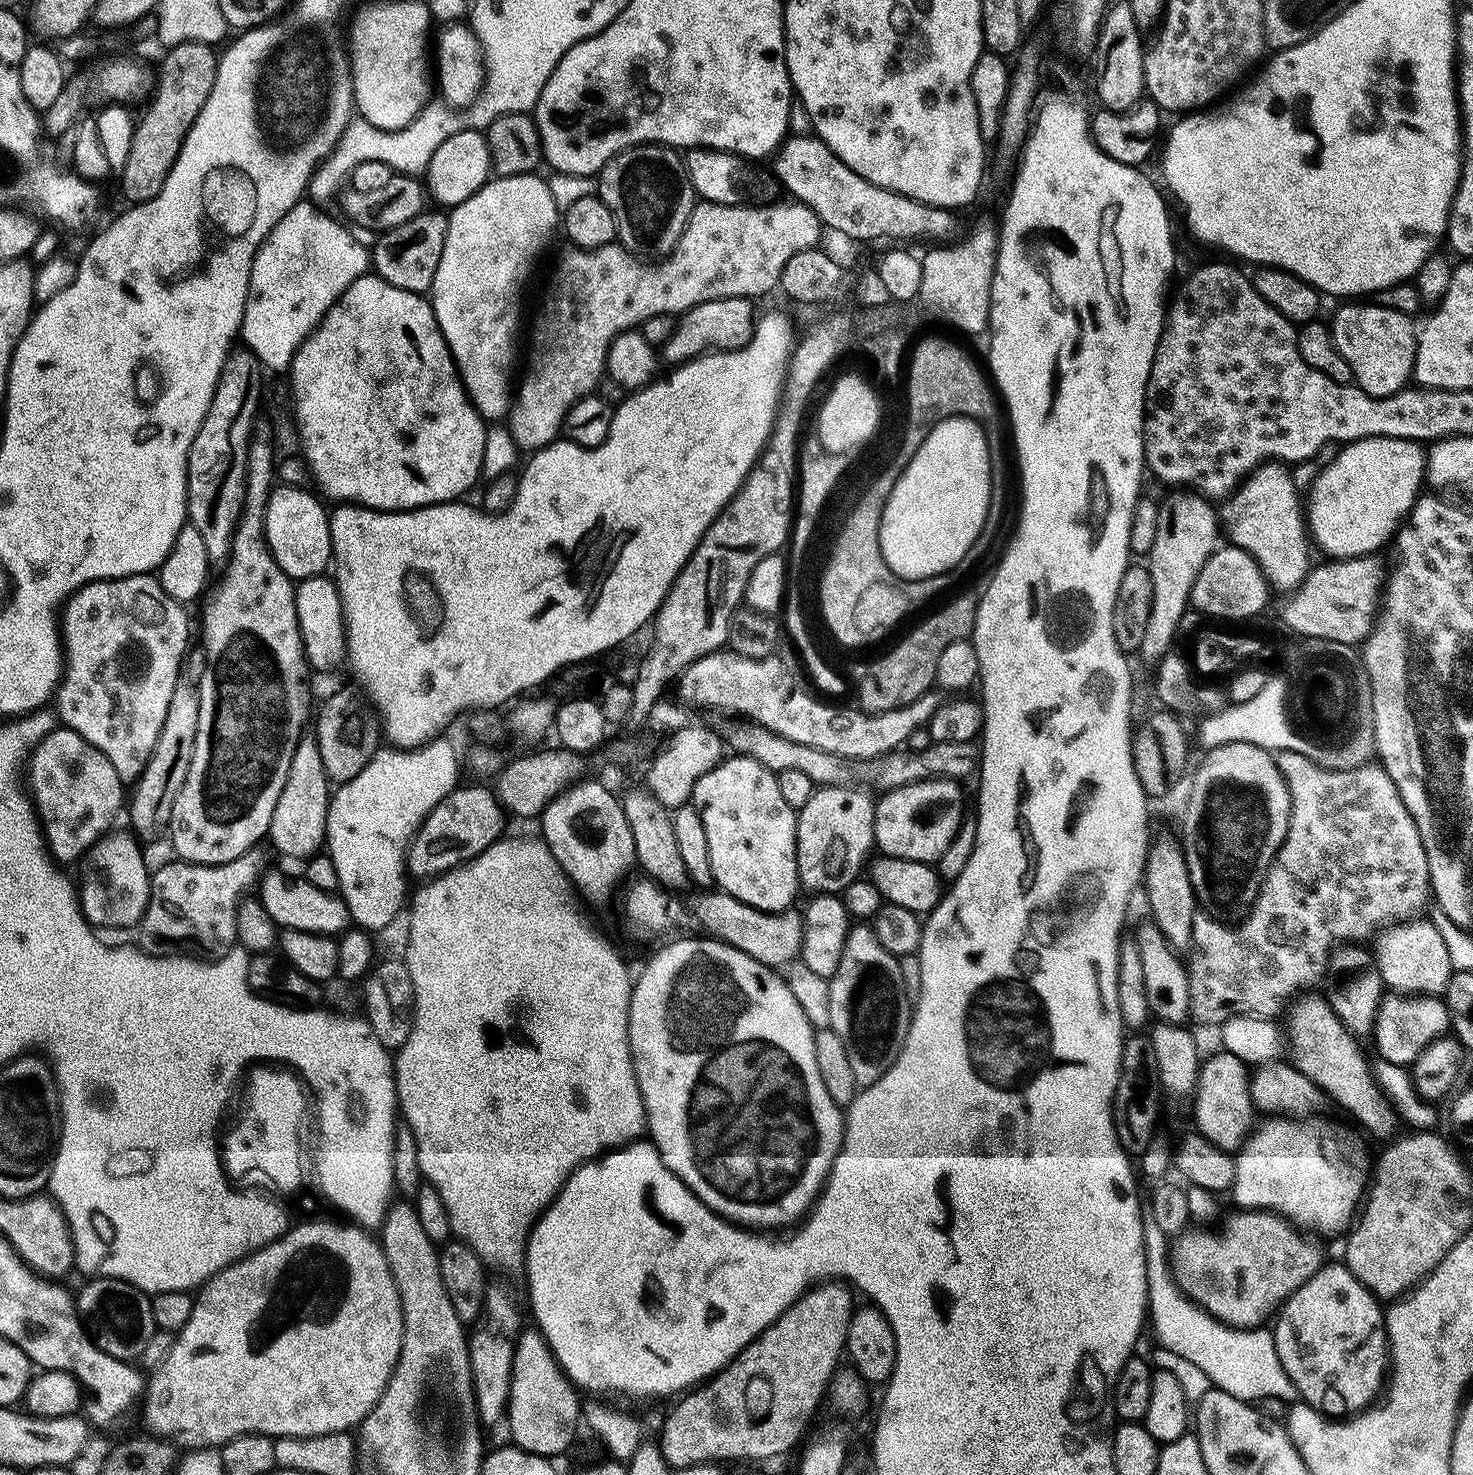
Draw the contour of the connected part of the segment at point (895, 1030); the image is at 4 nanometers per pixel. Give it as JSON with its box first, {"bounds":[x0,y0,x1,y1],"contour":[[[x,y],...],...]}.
{"bounds":[828,922,914,1086],"contour":[[[856,922],[846,934],[846,946],[842,950],[838,970],[828,980],[831,1029],[838,1034],[838,1038],[842,1038],[842,1046],[846,1046],[846,1054],[850,1054],[850,1067],[860,1086],[878,1082],[878,1078],[890,1070],[894,1058],[898,1058],[906,1042],[908,1027],[912,1025],[914,1004],[908,997],[900,959],[894,953],[888,953],[886,947],[878,942],[871,923]]]}

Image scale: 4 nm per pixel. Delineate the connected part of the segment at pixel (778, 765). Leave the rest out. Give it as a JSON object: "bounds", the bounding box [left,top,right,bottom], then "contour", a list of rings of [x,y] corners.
{"bounds":[726,723,981,790],"contour":[[[742,723],[744,724],[730,729],[728,736],[726,732],[726,740],[733,753],[749,756],[751,760],[756,760],[777,774],[782,770],[798,770],[801,774],[807,774],[816,786],[852,786],[857,782],[873,780],[880,790],[887,790],[903,784],[913,784],[916,780],[933,778],[964,782],[967,776],[975,777],[980,766],[981,745],[976,740],[938,740],[929,743],[929,748],[924,748],[921,752],[897,750],[887,752],[876,760],[846,760],[838,754],[826,754],[826,750],[818,750],[814,746],[790,742],[790,738],[782,738],[760,724]]]}

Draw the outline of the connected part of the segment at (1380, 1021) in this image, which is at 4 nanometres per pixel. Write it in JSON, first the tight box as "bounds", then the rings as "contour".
{"bounds":[1374,995,1450,1066],"contour":[[[1385,995],[1378,1006],[1374,1041],[1380,1051],[1380,1060],[1386,1064],[1411,1066],[1423,1048],[1445,1035],[1450,1028],[1448,1006],[1440,996],[1402,996]]]}

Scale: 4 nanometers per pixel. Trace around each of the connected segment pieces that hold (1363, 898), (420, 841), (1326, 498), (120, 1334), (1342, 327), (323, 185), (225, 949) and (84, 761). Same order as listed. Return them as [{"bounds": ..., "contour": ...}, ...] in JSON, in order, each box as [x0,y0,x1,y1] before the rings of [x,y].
[{"bounds":[1187,751,1430,1026],"contour":[[[1277,751],[1275,753],[1276,765],[1280,768],[1281,774],[1284,776],[1284,780],[1288,784],[1288,793],[1292,799],[1292,813],[1288,819],[1288,829],[1286,830],[1286,838],[1282,842],[1282,846],[1278,851],[1276,851],[1276,856],[1272,860],[1272,865],[1268,867],[1268,877],[1262,882],[1260,887],[1260,893],[1258,898],[1252,903],[1250,911],[1247,913],[1248,916],[1244,921],[1241,922],[1237,928],[1227,928],[1220,920],[1215,920],[1212,916],[1207,916],[1204,910],[1197,911],[1196,917],[1194,918],[1194,930],[1192,931],[1192,946],[1190,949],[1190,955],[1192,955],[1192,960],[1187,961],[1188,965],[1188,977],[1190,978],[1190,1016],[1194,1021],[1197,1020],[1200,1024],[1216,1024],[1215,1026],[1222,1026],[1230,1018],[1235,1016],[1262,1016],[1265,1018],[1276,1018],[1276,1015],[1283,1013],[1285,1009],[1289,1007],[1299,997],[1301,994],[1307,993],[1315,984],[1320,984],[1324,980],[1324,975],[1329,975],[1330,965],[1332,962],[1332,957],[1334,955],[1334,950],[1339,949],[1341,946],[1352,946],[1357,942],[1366,942],[1362,940],[1371,941],[1373,937],[1377,935],[1385,926],[1391,926],[1397,922],[1408,922],[1413,918],[1419,917],[1420,912],[1424,907],[1427,906],[1428,900],[1430,904],[1430,887],[1428,879],[1428,868],[1427,868],[1427,858],[1426,850],[1423,849],[1422,838],[1419,836],[1418,826],[1414,822],[1414,818],[1406,810],[1406,806],[1402,802],[1402,798],[1398,794],[1398,790],[1394,786],[1394,782],[1390,778],[1390,774],[1386,774],[1386,770],[1376,762],[1367,762],[1360,767],[1356,767],[1352,770],[1336,770],[1336,769],[1323,769],[1322,766],[1316,764],[1310,759],[1310,757],[1304,757],[1302,754],[1294,752],[1284,752]]]},{"bounds":[407,784,506,878],"contour":[[[480,784],[473,788],[455,787],[421,822],[408,847],[407,871],[413,877],[431,878],[473,860],[505,835],[504,819],[506,813],[500,807],[500,801],[496,799],[496,793],[491,787],[483,788]]]},{"bounds":[1306,436,1426,560],"contour":[[[1371,436],[1365,440],[1354,440],[1351,444],[1345,444],[1336,453],[1336,457],[1328,464],[1321,467],[1310,487],[1306,496],[1306,528],[1310,533],[1311,539],[1325,552],[1325,557],[1335,558],[1337,560],[1352,560],[1356,556],[1366,556],[1369,554],[1379,553],[1379,548],[1384,543],[1391,541],[1395,537],[1402,521],[1412,510],[1412,505],[1416,503],[1421,495],[1420,483],[1423,485],[1426,480],[1426,452],[1423,447],[1415,440],[1399,440],[1398,438],[1386,438],[1385,436]]]},{"bounds":[75,1276,157,1362],"contour":[[[97,1276],[83,1281],[80,1293],[75,1293],[76,1309],[85,1329],[94,1334],[94,1341],[105,1354],[114,1359],[136,1362],[157,1327],[152,1313],[152,1296],[134,1287],[130,1282]]]},{"bounds":[1330,302,1417,396],"contour":[[[1344,302],[1330,319],[1332,340],[1342,358],[1350,362],[1357,388],[1371,396],[1389,396],[1399,392],[1413,379],[1416,366],[1417,325],[1413,317],[1371,302]]]},{"bounds":[307,102,466,206],"contour":[[[444,102],[437,103],[425,104],[420,113],[405,128],[393,133],[378,129],[367,120],[353,118],[346,126],[340,141],[336,143],[336,149],[312,175],[312,180],[308,183],[307,195],[317,205],[324,206],[332,195],[335,197],[345,187],[344,179],[363,164],[385,164],[388,168],[396,168],[392,170],[400,174],[423,173],[428,167],[430,158],[434,158],[434,150],[438,150],[438,146],[442,146],[442,142],[446,142],[450,134],[460,132],[466,127],[465,121],[457,111]]]},{"bounds":[138,847,268,958],"contour":[[[263,847],[250,849],[242,858],[242,865],[221,864],[187,864],[185,860],[173,859],[173,864],[164,864],[160,869],[151,873],[151,888],[148,891],[148,904],[144,916],[138,923],[140,930],[139,947],[154,956],[174,956],[177,954],[207,954],[212,958],[224,956],[237,947],[236,911],[245,895],[244,887],[255,889],[262,879],[268,856]]]},{"bounds":[26,726,126,862],"contour":[[[63,726],[53,728],[49,736],[45,736],[33,747],[26,761],[26,788],[34,801],[49,853],[60,862],[79,861],[84,853],[113,827],[111,824],[115,822],[116,815],[119,812],[121,814],[126,804],[125,781],[120,780],[118,770],[110,766],[110,758],[106,758],[102,750],[90,746],[90,742],[82,738],[82,734]]]}]

